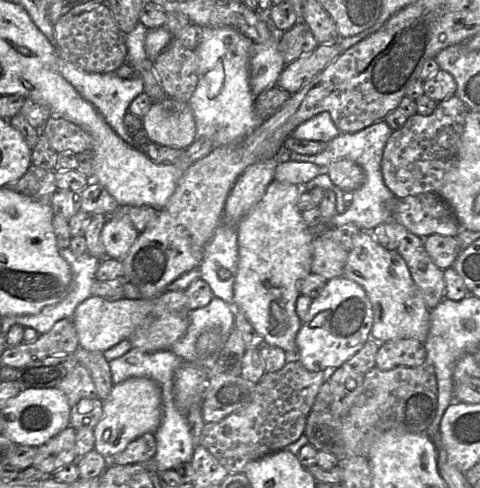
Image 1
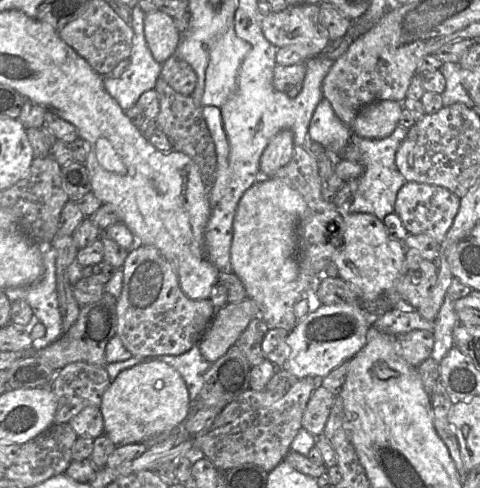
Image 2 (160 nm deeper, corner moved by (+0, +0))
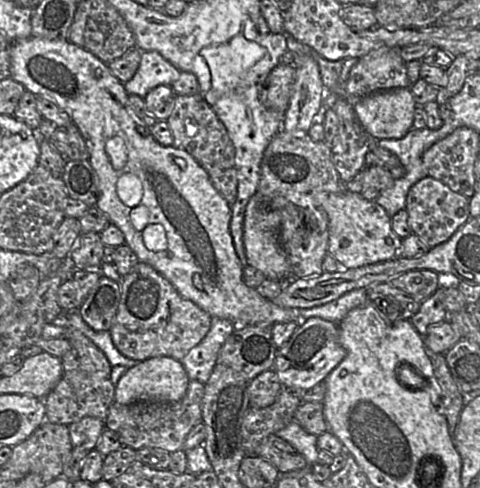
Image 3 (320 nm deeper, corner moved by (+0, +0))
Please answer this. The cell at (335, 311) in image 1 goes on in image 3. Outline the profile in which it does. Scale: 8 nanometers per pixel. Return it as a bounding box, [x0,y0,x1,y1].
[273,317,346,397]

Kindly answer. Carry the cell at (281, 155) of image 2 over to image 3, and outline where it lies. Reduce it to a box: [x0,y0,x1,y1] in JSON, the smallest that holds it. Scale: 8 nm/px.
[282,54,323,132]

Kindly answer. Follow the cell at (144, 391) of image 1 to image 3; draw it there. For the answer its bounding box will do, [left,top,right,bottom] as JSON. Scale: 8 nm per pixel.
[114,356,189,405]

